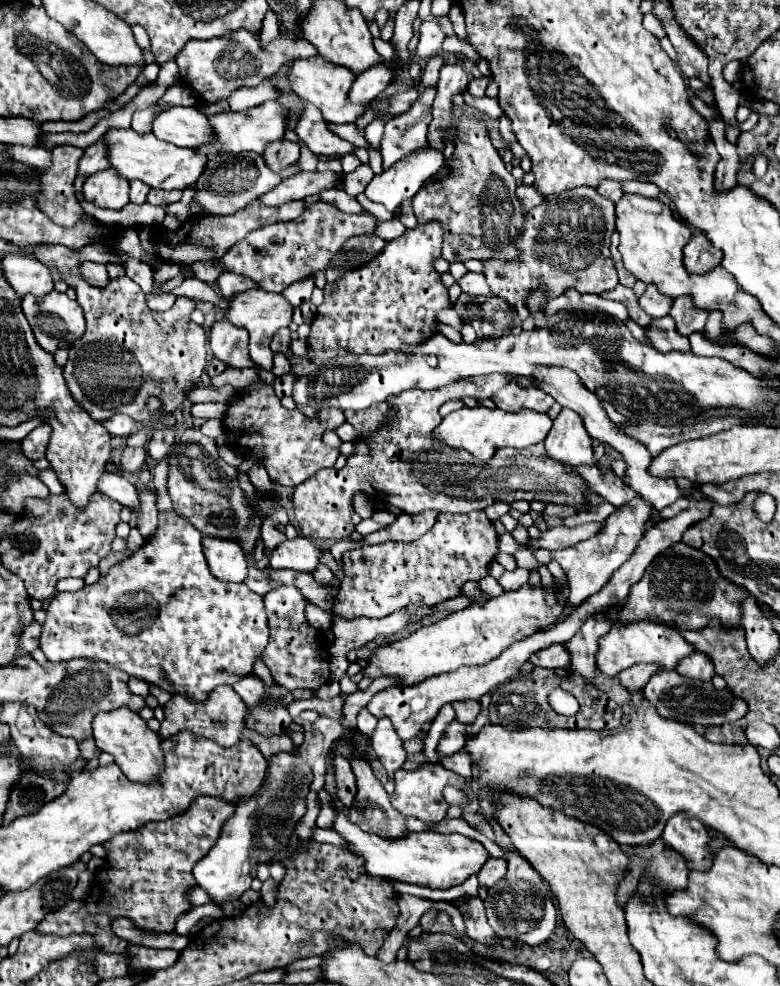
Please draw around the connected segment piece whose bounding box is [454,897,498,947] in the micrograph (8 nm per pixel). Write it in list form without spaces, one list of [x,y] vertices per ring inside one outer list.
[[[466,897],[466,899],[468,899],[468,903],[454,901],[454,905],[464,915],[468,937],[472,937],[474,941],[478,941],[478,943],[482,943],[486,947],[494,947],[498,943],[498,939],[494,937],[494,931],[486,921],[486,913],[484,913],[484,905],[482,905],[480,897],[474,897],[474,899]]]

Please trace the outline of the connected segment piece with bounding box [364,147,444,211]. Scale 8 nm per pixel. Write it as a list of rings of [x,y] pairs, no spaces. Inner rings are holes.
[[[432,147],[414,151],[414,155],[406,155],[406,159],[394,163],[394,167],[386,169],[380,177],[374,177],[364,195],[374,203],[382,203],[388,211],[396,211],[402,201],[412,199],[422,183],[426,183],[442,163],[442,151],[432,151]]]

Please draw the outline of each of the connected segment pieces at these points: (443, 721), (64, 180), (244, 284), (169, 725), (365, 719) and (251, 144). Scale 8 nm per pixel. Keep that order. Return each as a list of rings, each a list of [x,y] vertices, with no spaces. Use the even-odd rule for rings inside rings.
[[[446,705],[442,707],[442,711],[438,712],[438,715],[433,719],[430,729],[427,732],[424,741],[424,752],[430,763],[439,763],[440,759],[437,755],[437,745],[448,727],[448,723],[454,719],[454,709],[452,705]]]
[[[58,145],[52,149],[52,169],[50,171],[40,171],[40,187],[42,191],[36,193],[38,197],[38,207],[58,225],[62,227],[74,227],[84,211],[74,195],[74,179],[78,175],[78,159],[82,157],[82,149],[78,147],[72,147],[72,145]]]
[[[228,271],[222,273],[216,283],[218,283],[224,299],[230,299],[230,295],[238,295],[238,291],[248,291],[250,287],[258,287],[252,279],[246,279],[244,275],[236,275],[236,273],[228,273]]]
[[[230,685],[216,687],[210,693],[210,699],[206,699],[206,703],[194,703],[192,699],[182,699],[182,695],[172,695],[172,699],[164,705],[166,717],[162,721],[160,735],[170,737],[176,735],[180,729],[190,729],[198,735],[206,735],[208,739],[214,739],[222,747],[232,747],[234,743],[240,741],[242,729],[246,727],[244,723],[246,711],[248,707],[242,703],[242,699],[238,699],[238,693]]]
[[[362,709],[360,715],[358,715],[358,725],[356,725],[356,729],[358,729],[360,733],[364,733],[366,737],[372,737],[372,733],[374,733],[374,729],[376,729],[376,723],[378,723],[378,719],[372,717],[368,709]]]
[[[266,101],[266,103],[262,103],[254,109],[246,109],[246,111],[238,111],[238,113],[214,115],[214,117],[210,117],[210,125],[216,131],[216,139],[212,143],[200,147],[198,151],[204,153],[204,155],[214,155],[214,153],[220,153],[220,151],[264,153],[264,147],[270,141],[276,141],[276,139],[284,137],[288,119],[290,119],[290,111],[280,101]]]

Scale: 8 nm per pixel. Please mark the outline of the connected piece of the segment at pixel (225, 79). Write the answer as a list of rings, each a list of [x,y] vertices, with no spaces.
[[[238,31],[238,39],[222,37],[210,41],[190,41],[178,55],[176,63],[180,67],[180,79],[190,85],[198,97],[206,103],[220,101],[238,87],[254,87],[266,77],[274,75],[284,63],[316,57],[318,49],[306,39],[290,39],[288,35],[278,35],[268,43],[266,49],[260,47],[260,35],[250,35],[250,31]]]

